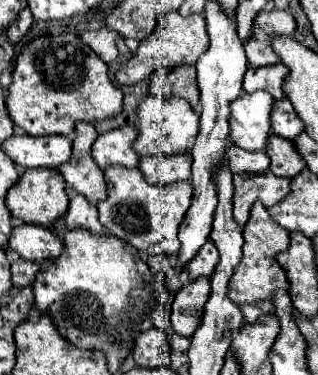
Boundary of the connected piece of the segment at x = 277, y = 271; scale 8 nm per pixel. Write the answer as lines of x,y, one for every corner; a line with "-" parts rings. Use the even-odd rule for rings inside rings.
256,201
252,207
252,215
244,227
244,257
230,279
230,299
236,305
272,301
272,297
276,295
276,289
288,289
286,273
284,269
280,269
280,263
276,261
276,255
288,249
288,245
290,245
288,229
280,229
280,225
272,221
268,209
260,201

